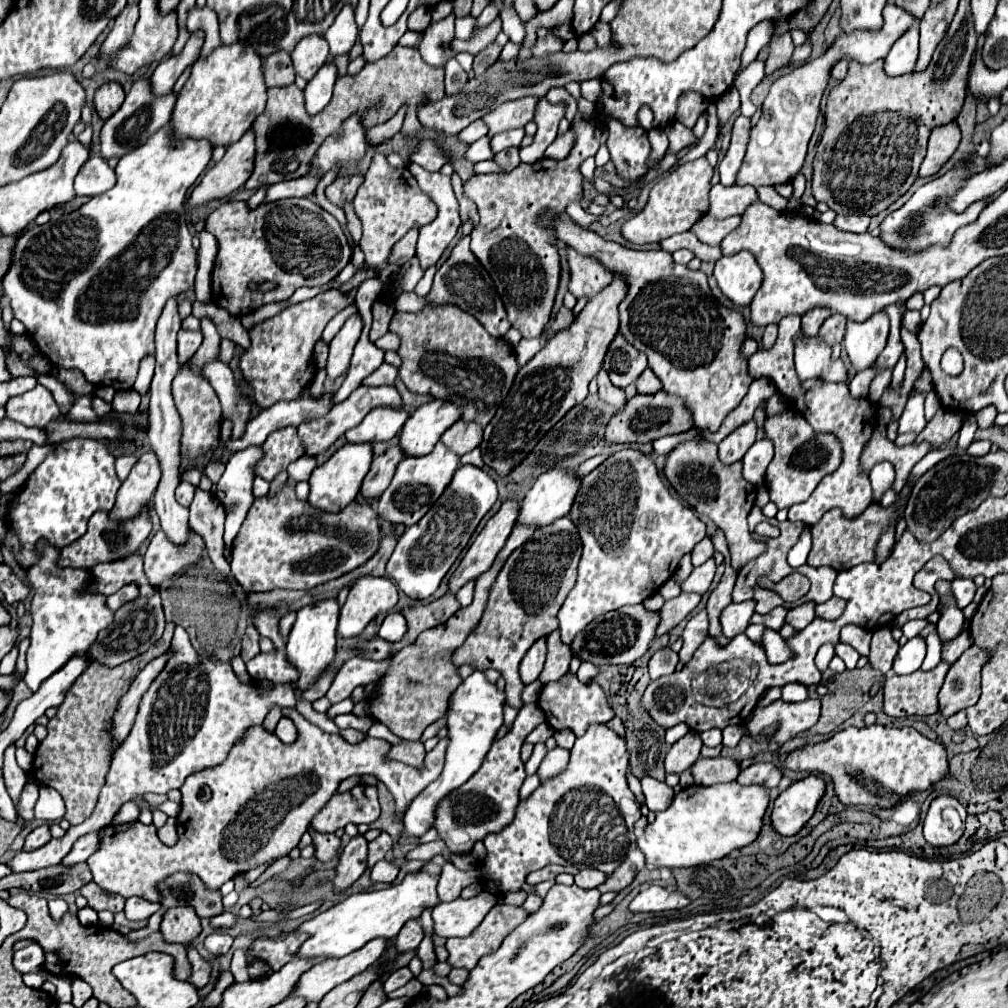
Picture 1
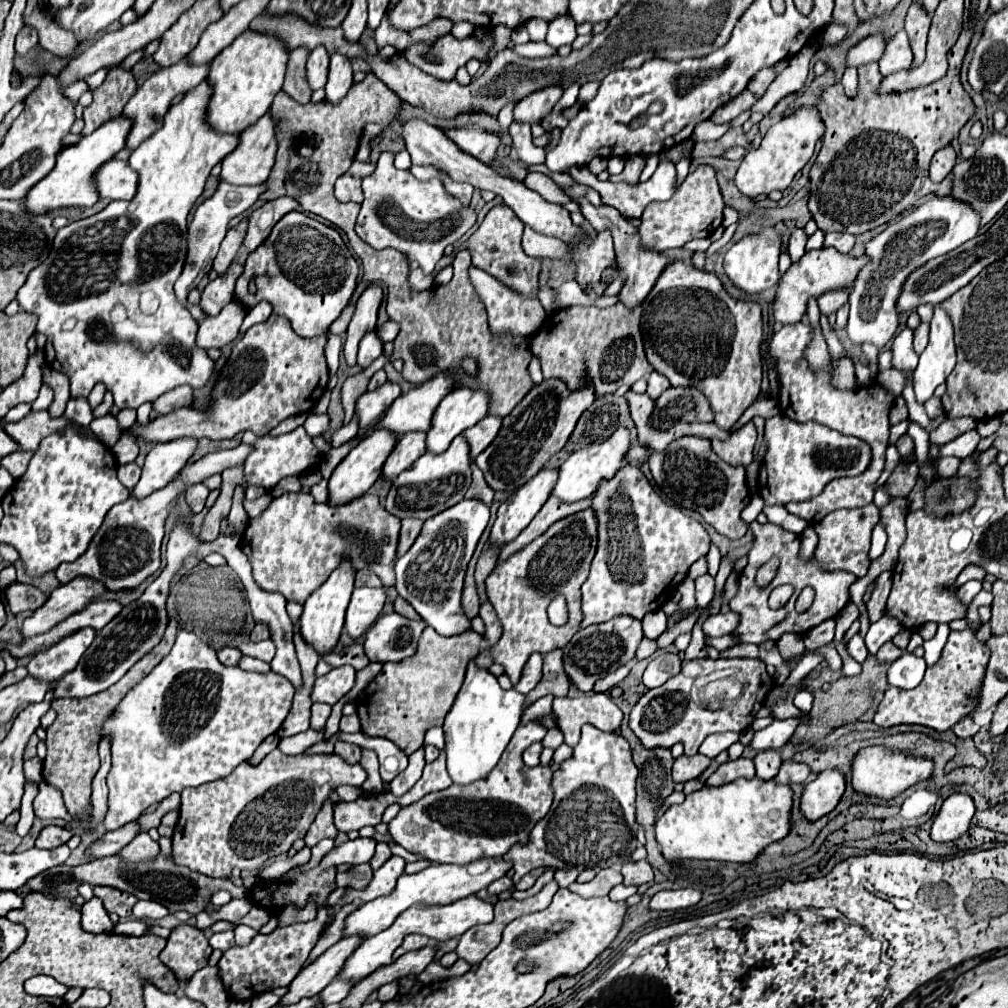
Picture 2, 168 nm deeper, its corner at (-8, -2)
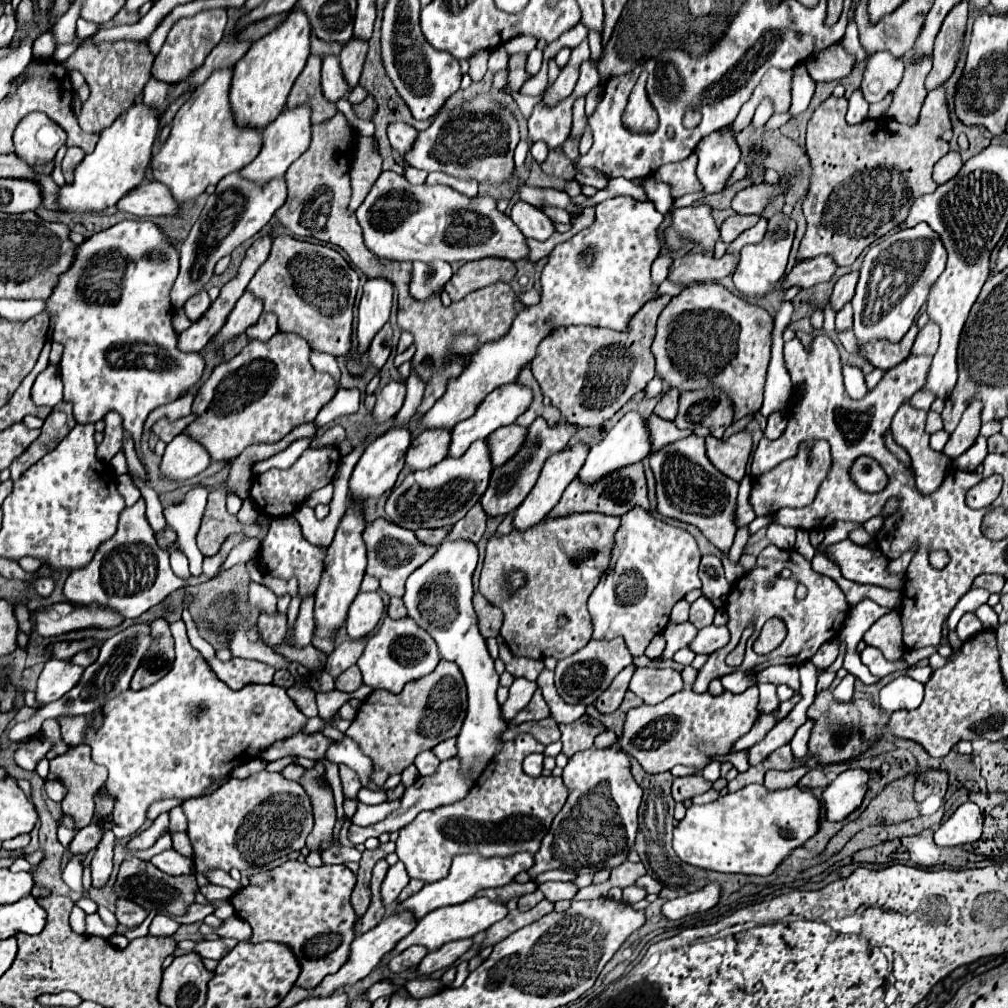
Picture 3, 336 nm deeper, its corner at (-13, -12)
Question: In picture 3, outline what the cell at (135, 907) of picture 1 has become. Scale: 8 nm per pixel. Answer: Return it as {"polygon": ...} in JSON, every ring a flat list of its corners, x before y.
{"polygon":[[156,915,150,925,150,935,174,935,178,931,178,923,168,915]]}

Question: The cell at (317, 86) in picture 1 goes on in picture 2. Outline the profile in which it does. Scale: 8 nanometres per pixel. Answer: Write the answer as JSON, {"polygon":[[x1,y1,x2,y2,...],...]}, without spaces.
{"polygon":[[331,55,331,65,329,65,329,81,325,85,327,101,329,103,339,103,347,91,353,85,353,71,351,71,351,61,345,55]]}

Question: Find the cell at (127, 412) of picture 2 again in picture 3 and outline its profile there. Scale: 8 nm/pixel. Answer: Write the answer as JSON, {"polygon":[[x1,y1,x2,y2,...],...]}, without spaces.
{"polygon":[[121,449,110,461,110,466,113,468,116,475,120,476,128,472,128,465,123,449]]}

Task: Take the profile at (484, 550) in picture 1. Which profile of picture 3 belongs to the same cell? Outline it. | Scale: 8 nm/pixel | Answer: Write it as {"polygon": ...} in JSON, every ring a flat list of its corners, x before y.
{"polygon":[[578,443,578,445,572,445,572,447,566,447,558,453,554,453,550,459,546,459,542,471,540,471,540,477,536,481,536,485,532,487,530,495,524,499,524,503,516,509,516,517,514,517,514,529,518,531,524,531,532,525,536,525,538,521,542,521,542,517,546,517,550,513,550,507,554,507,558,503,558,499,562,497,562,491,570,485,570,481,578,475,578,471,582,469,582,463,586,461,586,455,588,455,590,447,584,445,584,443]]}

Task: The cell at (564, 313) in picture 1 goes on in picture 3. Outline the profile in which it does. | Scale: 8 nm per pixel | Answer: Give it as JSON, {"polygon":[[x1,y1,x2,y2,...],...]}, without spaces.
{"polygon":[[668,295,648,301,630,321,628,331,612,331,600,327,566,327,544,339,538,357,532,361,532,373,542,395,562,411,570,425,594,427,608,421,622,405,626,405,656,375,650,345,656,335,660,311,670,303]]}

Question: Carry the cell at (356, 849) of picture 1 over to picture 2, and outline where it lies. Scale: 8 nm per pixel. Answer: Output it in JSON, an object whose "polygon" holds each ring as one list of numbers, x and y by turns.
{"polygon":[[321,907,317,917,309,923,293,923,287,927,277,927,273,933,267,933,267,935,259,933,247,947,235,945,227,953,223,953,217,965,221,969,221,977,229,993,229,999,247,1001,261,995,263,991,269,991,275,987,287,987,289,981,293,981,295,975,301,971,303,963,307,961,323,929,335,919,337,909,339,907]]}

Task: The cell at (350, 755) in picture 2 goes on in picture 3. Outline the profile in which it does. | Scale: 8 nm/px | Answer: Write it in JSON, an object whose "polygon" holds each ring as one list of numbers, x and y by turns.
{"polygon":[[340,765,340,781,342,781,342,791,344,791,344,799,356,799,362,783,358,779,358,775,354,775,354,771,350,771,350,767]]}

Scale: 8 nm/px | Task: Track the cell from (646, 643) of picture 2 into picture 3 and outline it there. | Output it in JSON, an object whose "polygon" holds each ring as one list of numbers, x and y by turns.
{"polygon":[[628,665,626,669,622,669,622,671,616,675,616,679,612,681,612,685,596,699,594,707,596,707,600,713,614,713,614,711,620,707,620,703,622,703,622,699,624,699,624,693,626,693,626,689,628,689,628,681,630,681,630,677,632,677,632,671,634,671,634,665]]}

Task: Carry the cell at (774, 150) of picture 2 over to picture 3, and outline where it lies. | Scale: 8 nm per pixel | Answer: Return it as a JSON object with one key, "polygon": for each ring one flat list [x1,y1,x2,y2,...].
{"polygon":[[760,183,756,187,746,187,740,193,736,193,730,207,738,215,760,215,764,207,780,193,784,193,782,183,778,183,776,187,772,187,770,183]]}

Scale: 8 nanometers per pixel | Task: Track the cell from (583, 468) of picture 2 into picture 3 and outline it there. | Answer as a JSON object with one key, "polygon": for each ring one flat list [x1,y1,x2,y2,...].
{"polygon":[[628,411,608,433,606,437,596,443,590,453,588,453,588,459,584,463,584,467,580,469,580,479,588,485,594,485,598,479,602,479,604,475,612,473,612,471,618,471,626,465,632,465,632,463,638,463,640,459,648,457,652,451,650,447,650,437,648,437,648,427,646,427,646,419,638,413,638,411]]}

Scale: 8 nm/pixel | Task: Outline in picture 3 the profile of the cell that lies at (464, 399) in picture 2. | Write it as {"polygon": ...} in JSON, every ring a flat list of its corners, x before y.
{"polygon":[[508,383,508,385,498,387,496,391,492,391,492,393,484,399,484,403,478,407,478,411,476,411,470,419,458,423,458,425,452,429,452,443,450,443,450,453,448,453,448,455,450,455,450,457,462,457,464,451,466,451,474,441,486,439,486,437,488,437,492,431,496,431,498,427,512,425,512,423,530,407,530,403,532,403,532,393,530,393,528,387,524,387,524,385,520,385,520,383]]}

